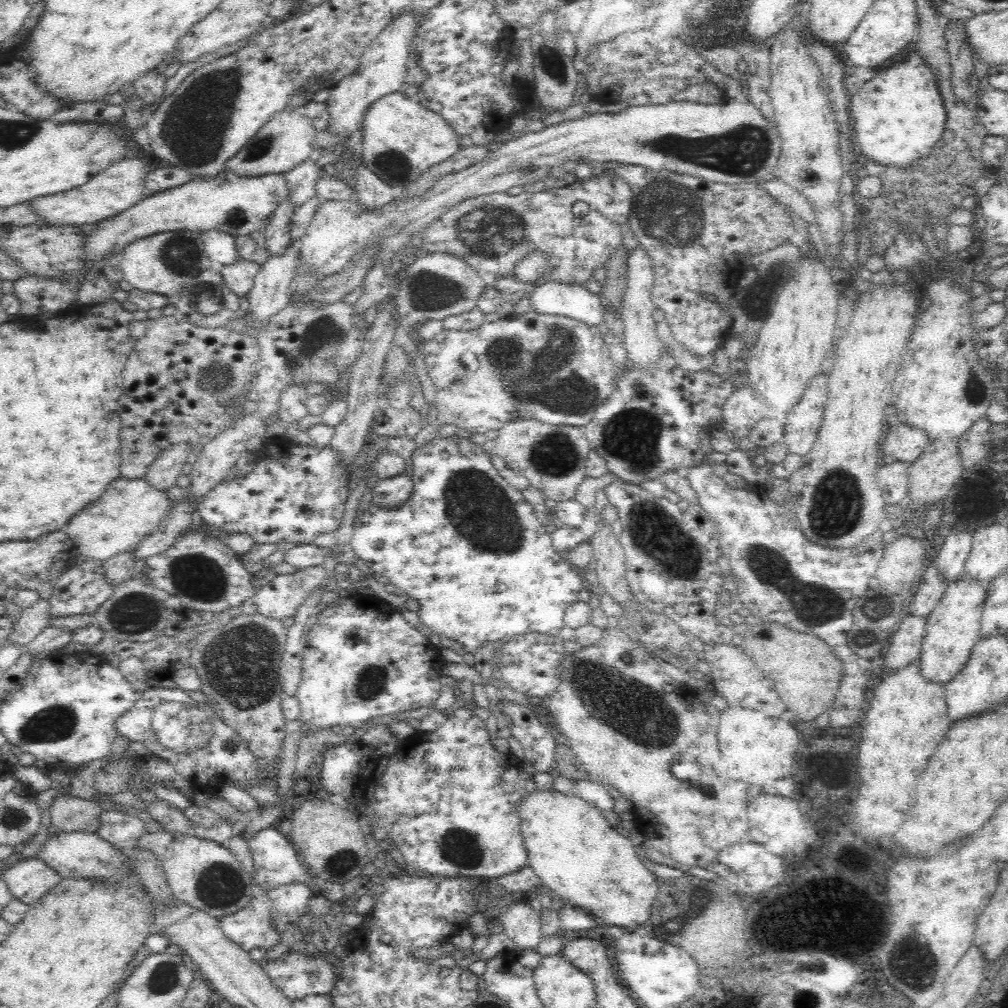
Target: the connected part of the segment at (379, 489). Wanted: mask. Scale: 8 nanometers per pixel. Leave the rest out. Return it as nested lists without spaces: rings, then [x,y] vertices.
[[[409,469],[394,476],[373,482],[373,490],[366,503],[374,503],[381,508],[398,508],[408,500],[413,492],[413,480]]]

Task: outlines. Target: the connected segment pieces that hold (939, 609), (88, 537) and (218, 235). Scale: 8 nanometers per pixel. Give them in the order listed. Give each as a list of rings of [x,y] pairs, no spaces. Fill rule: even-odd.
[[[962,574],[955,581],[958,584],[948,586],[944,598],[936,606],[936,610],[928,616],[926,622],[926,636],[921,644],[918,667],[922,672],[922,678],[932,684],[946,684],[954,680],[954,676],[958,676],[958,672],[970,660],[974,645],[980,640],[978,624],[986,594],[976,582],[960,582],[960,580],[968,580],[968,576]]]
[[[120,476],[108,484],[98,500],[90,502],[62,530],[74,540],[80,559],[104,562],[130,552],[144,538],[150,537],[171,514],[173,504],[166,491],[152,487],[145,477],[128,479]]]
[[[219,230],[202,232],[203,247],[206,256],[217,267],[228,266],[239,260],[235,249],[234,236],[224,234]]]

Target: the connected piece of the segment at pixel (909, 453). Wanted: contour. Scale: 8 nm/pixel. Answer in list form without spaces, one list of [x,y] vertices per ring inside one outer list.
[[[896,425],[888,427],[886,440],[882,444],[882,452],[887,460],[899,460],[900,462],[913,463],[931,443],[922,430],[910,428],[910,426]]]

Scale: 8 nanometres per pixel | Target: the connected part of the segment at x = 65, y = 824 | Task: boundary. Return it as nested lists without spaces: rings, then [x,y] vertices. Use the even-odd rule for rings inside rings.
[[[60,793],[49,804],[47,824],[62,832],[91,832],[98,828],[97,816],[108,809],[103,803]]]

